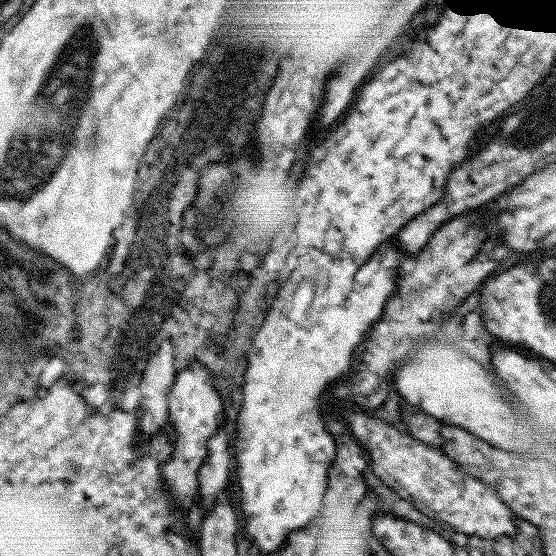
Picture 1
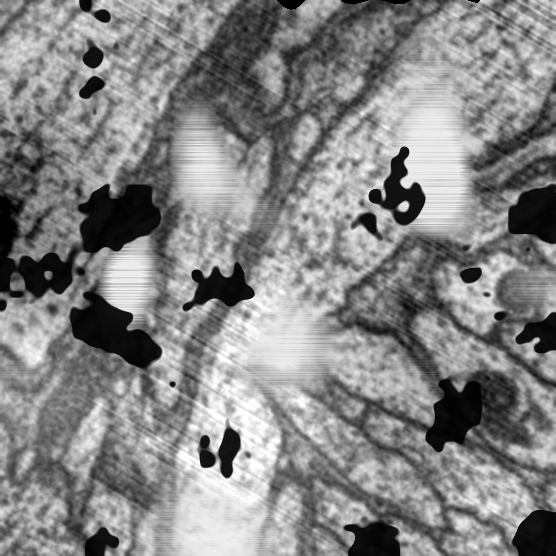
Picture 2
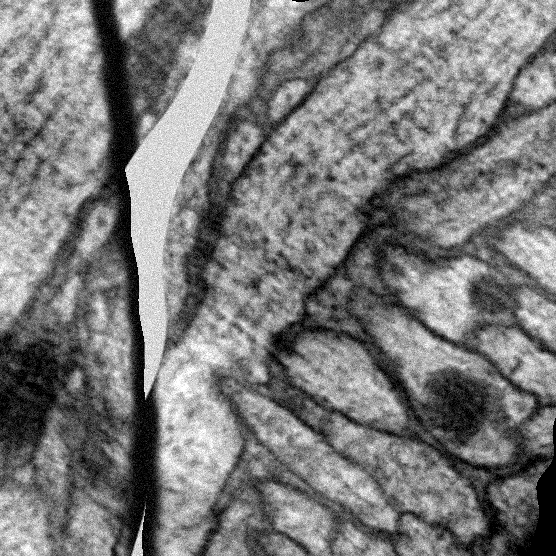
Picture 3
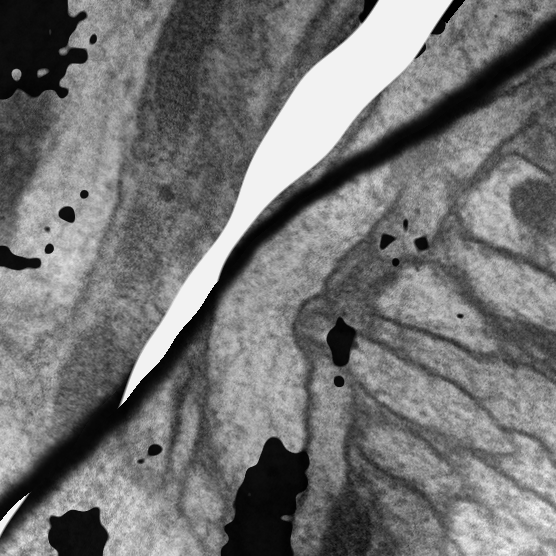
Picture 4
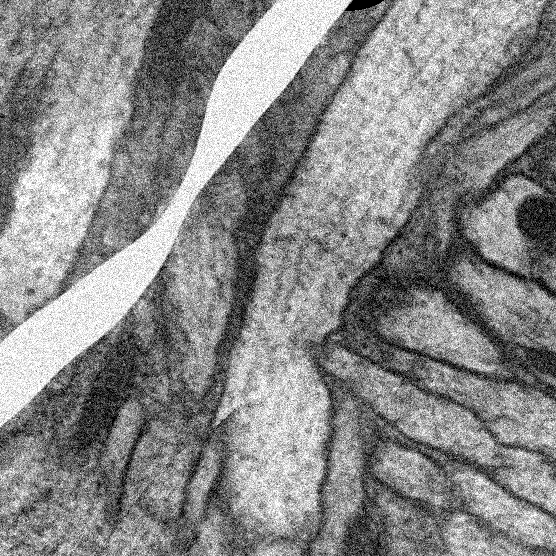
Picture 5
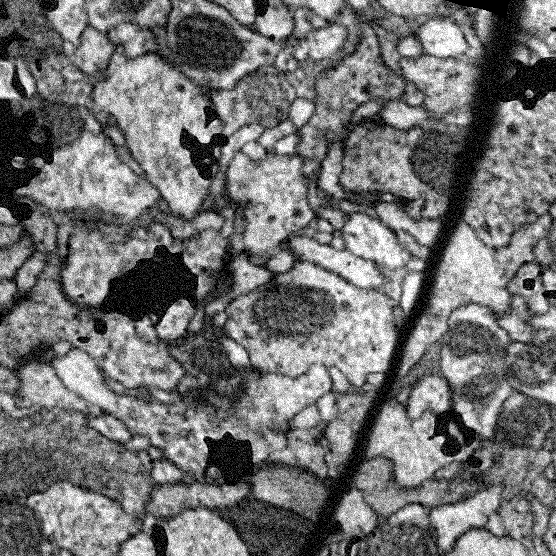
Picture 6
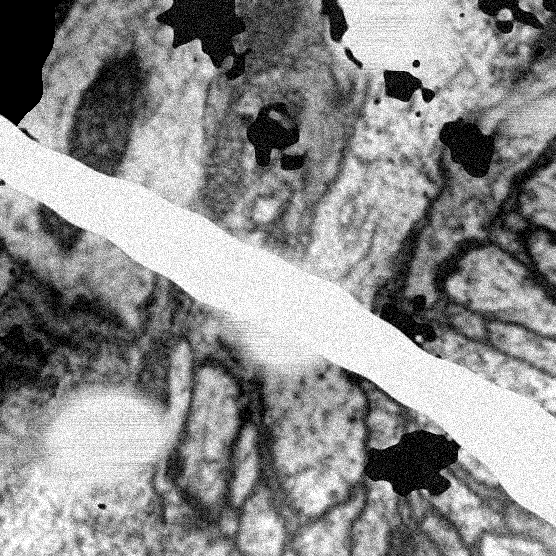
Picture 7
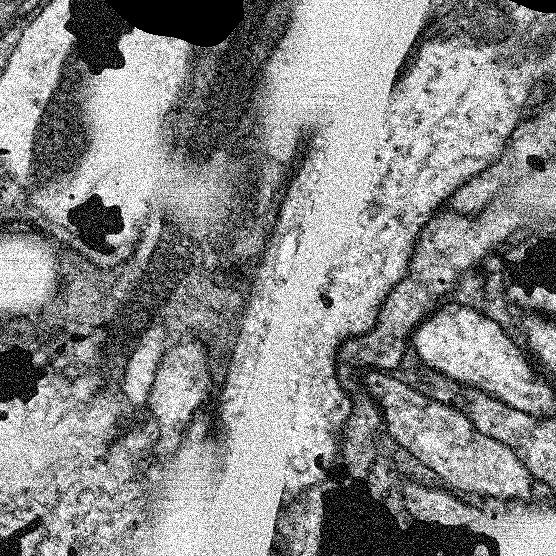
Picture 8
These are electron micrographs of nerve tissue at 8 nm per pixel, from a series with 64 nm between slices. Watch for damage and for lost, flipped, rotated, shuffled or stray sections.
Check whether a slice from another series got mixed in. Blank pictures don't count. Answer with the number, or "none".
6

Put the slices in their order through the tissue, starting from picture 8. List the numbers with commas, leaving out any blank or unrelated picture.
8, 1, 7, 4, 5, 2, 3

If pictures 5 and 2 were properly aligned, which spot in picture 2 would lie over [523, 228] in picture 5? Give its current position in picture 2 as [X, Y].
[502, 300]

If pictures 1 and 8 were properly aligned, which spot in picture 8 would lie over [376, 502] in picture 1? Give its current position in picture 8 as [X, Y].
[392, 461]

